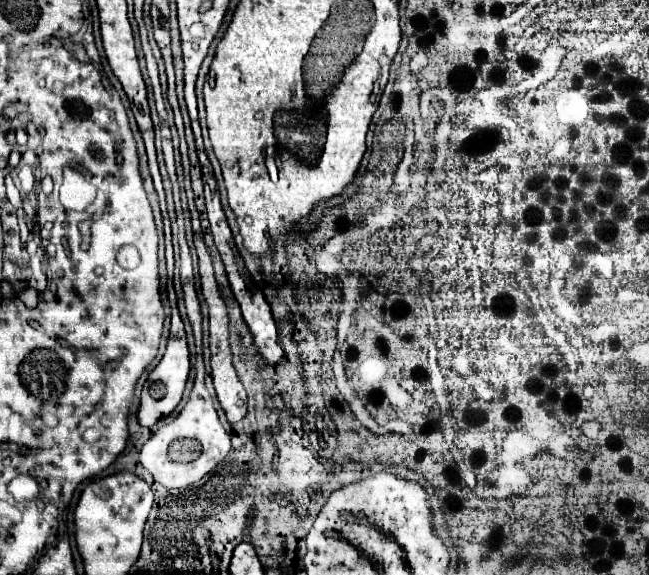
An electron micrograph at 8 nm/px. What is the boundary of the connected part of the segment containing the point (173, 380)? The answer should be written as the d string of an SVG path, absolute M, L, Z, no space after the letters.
M177 316L171 322L173 322L173 326L171 326L171 336L169 336L169 342L167 342L167 350L165 350L161 362L149 372L147 382L141 390L137 422L141 426L147 426L147 428L155 426L161 418L165 418L173 412L173 408L181 400L181 394L185 390L185 382L187 382L187 376L189 376L189 348L187 348L185 328L183 328L181 318L177 318Z

